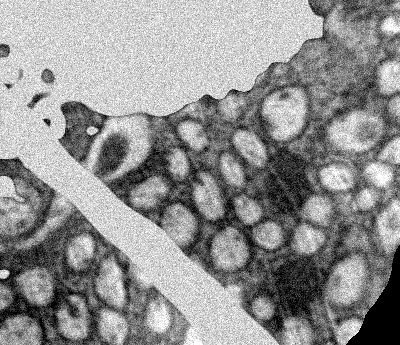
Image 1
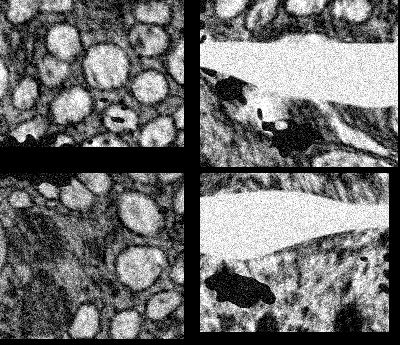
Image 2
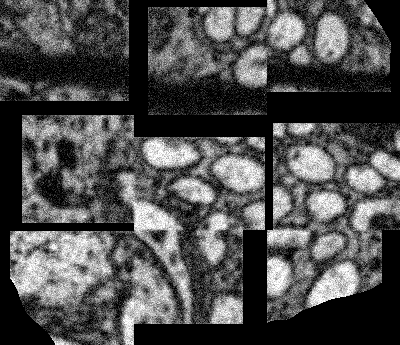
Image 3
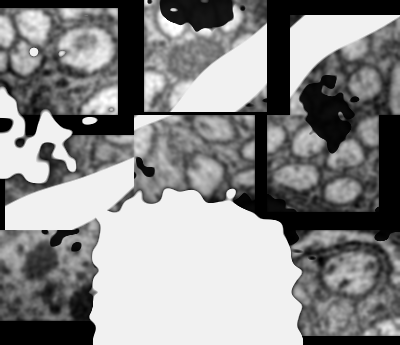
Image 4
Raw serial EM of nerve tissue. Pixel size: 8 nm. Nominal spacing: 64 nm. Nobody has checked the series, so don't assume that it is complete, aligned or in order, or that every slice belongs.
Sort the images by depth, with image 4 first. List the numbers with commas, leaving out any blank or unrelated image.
4, 1, 3, 2

